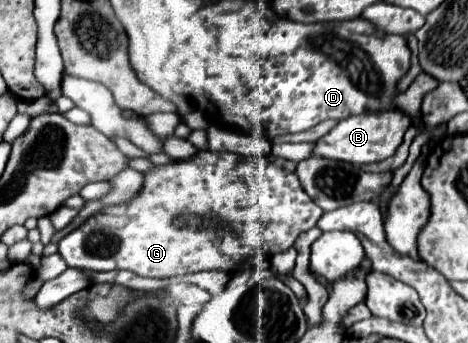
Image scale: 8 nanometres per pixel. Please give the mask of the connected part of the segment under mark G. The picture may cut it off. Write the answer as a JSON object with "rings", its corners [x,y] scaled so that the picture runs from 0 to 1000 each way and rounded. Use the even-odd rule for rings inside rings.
{"rings":[[[434,437],[408,464],[327,487],[327,499],[310,510],[310,545],[284,586],[220,609],[212,627],[182,644],[126,708],[126,738],[147,778],[182,790],[271,784],[301,808],[370,808],[421,790],[511,790],[511,773],[519,773],[545,732],[562,743],[609,732],[630,708],[639,679],[673,662],[690,615],[652,569],[630,504],[571,475],[566,458],[571,452],[519,458],[502,446]],[[395,621],[434,627],[455,650],[442,650],[421,673],[370,662],[365,638]]]}

